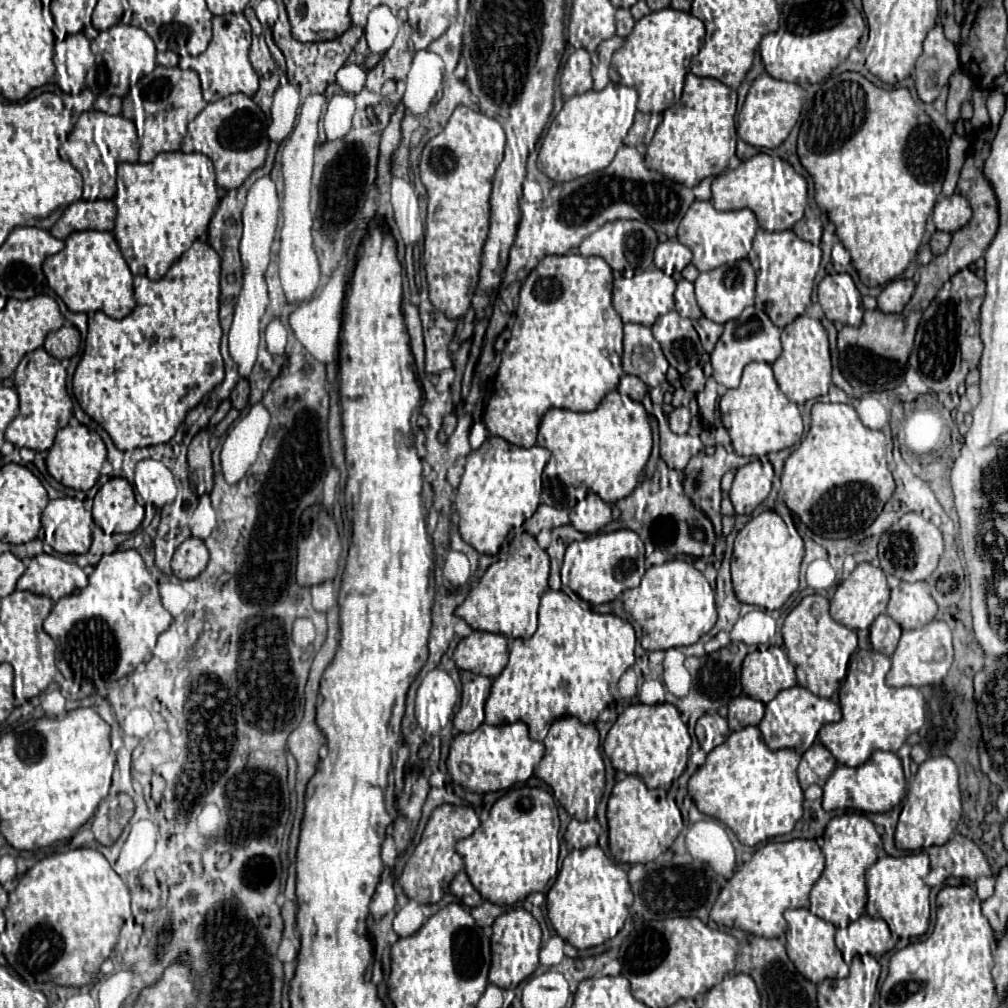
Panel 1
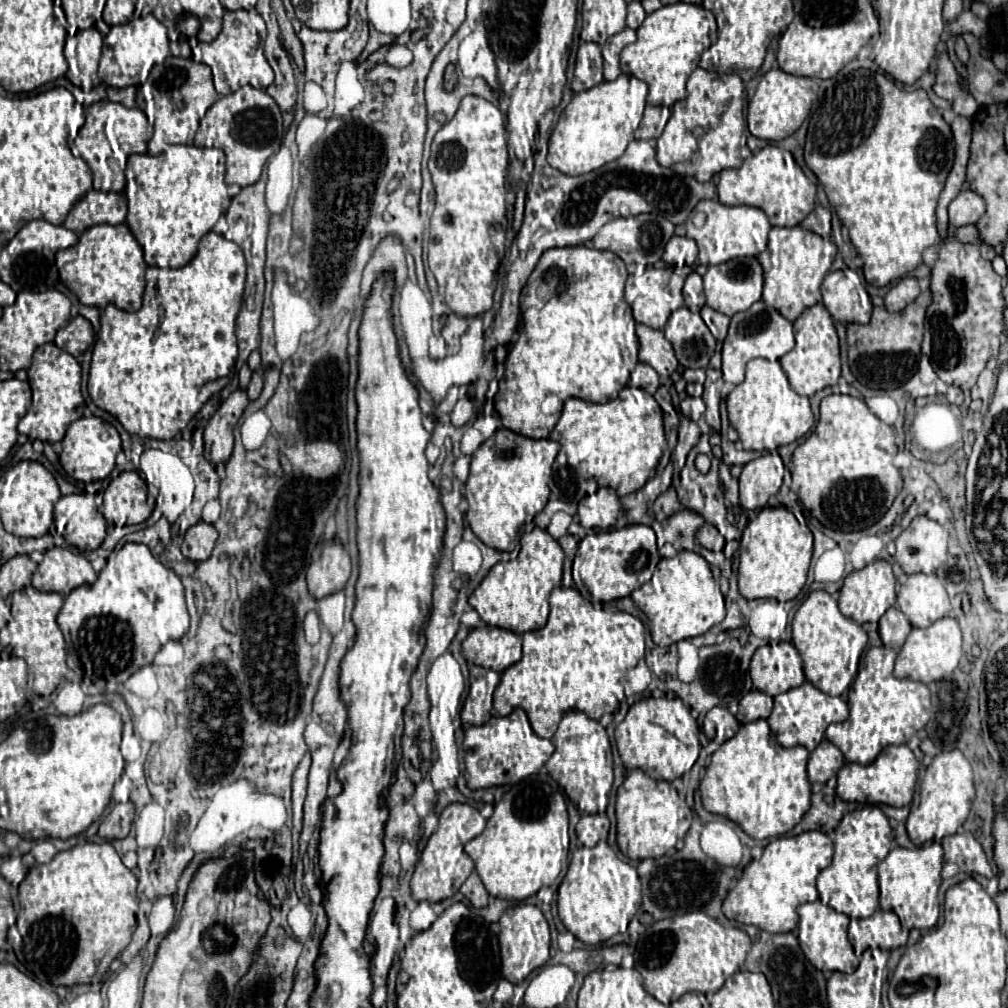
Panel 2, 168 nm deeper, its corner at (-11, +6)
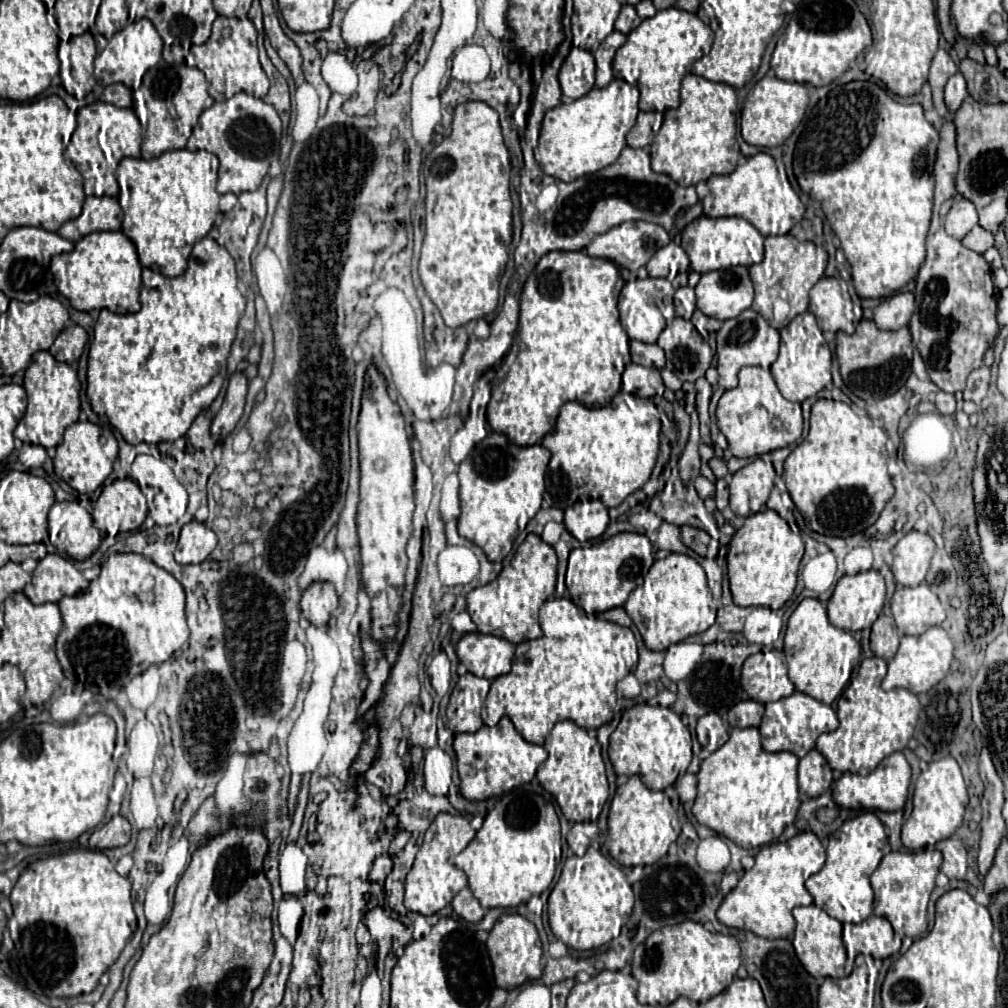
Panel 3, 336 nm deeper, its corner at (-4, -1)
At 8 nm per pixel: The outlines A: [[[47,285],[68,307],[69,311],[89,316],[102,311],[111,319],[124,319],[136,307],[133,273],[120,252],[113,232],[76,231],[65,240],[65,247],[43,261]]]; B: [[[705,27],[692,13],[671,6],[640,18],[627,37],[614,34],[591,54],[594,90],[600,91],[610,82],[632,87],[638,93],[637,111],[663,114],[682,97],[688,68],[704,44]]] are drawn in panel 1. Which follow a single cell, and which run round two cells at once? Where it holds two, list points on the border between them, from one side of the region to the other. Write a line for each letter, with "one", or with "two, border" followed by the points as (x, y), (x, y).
A: one
B: two, border (625, 38), (610, 59), (608, 74), (611, 81)

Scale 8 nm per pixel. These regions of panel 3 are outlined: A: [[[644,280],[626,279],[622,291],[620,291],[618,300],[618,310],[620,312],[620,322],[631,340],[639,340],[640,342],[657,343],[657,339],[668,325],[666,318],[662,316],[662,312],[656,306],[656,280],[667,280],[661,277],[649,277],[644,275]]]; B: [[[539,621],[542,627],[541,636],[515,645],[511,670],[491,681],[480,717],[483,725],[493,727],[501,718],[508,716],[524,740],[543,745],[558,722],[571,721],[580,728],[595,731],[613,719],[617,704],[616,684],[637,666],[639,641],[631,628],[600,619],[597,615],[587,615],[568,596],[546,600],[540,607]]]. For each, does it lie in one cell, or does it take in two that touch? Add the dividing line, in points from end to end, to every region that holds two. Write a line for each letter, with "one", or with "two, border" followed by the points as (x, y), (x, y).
A: one
B: one

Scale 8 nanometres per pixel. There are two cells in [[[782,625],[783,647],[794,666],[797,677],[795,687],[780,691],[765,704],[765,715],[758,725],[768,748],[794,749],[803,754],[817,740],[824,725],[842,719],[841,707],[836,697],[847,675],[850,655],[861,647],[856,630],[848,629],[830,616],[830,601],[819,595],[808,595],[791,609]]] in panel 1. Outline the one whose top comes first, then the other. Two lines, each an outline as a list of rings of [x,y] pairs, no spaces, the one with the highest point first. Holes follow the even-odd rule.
[[[808,595],[791,609],[782,625],[783,647],[794,666],[797,684],[817,697],[834,698],[847,675],[850,655],[861,647],[856,630],[848,629],[830,616],[830,601],[819,595]]]
[[[790,687],[780,691],[772,701],[765,704],[765,715],[758,725],[762,738],[768,748],[794,749],[803,754],[817,740],[817,735],[824,725],[832,724],[842,719],[841,707],[834,698],[817,697],[809,689]]]

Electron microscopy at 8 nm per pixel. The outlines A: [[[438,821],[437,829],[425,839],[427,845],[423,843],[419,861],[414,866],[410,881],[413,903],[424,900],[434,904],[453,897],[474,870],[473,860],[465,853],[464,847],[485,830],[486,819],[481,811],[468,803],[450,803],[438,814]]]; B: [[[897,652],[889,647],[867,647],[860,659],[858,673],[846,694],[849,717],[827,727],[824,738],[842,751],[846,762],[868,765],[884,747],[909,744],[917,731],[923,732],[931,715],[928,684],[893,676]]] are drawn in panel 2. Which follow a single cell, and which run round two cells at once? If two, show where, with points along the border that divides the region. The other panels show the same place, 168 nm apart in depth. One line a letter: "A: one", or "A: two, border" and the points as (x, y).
A: one
B: one

